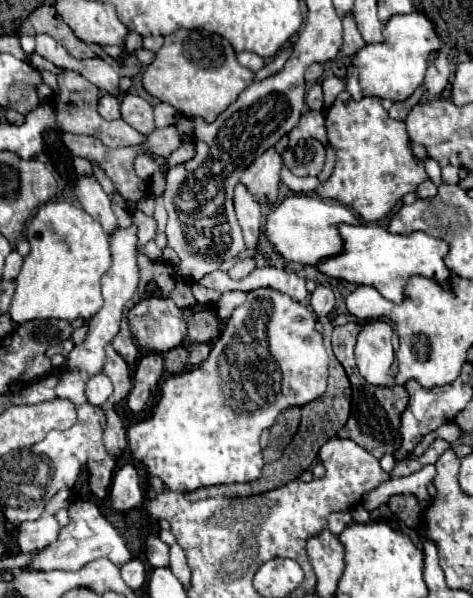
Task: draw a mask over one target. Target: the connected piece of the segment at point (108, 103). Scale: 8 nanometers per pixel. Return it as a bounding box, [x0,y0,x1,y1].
[99,94,121,120]

